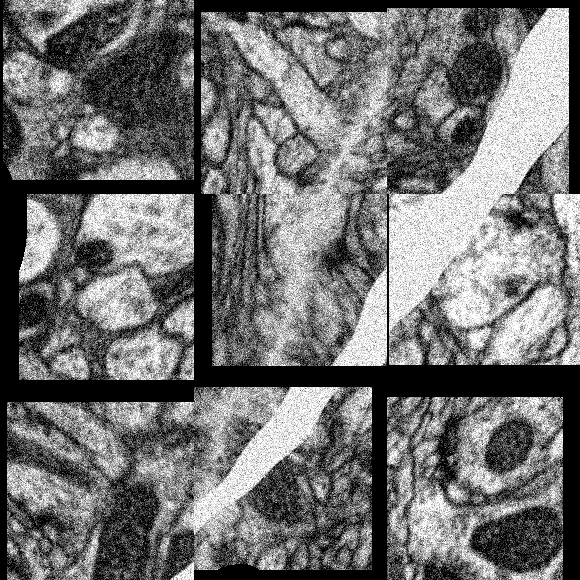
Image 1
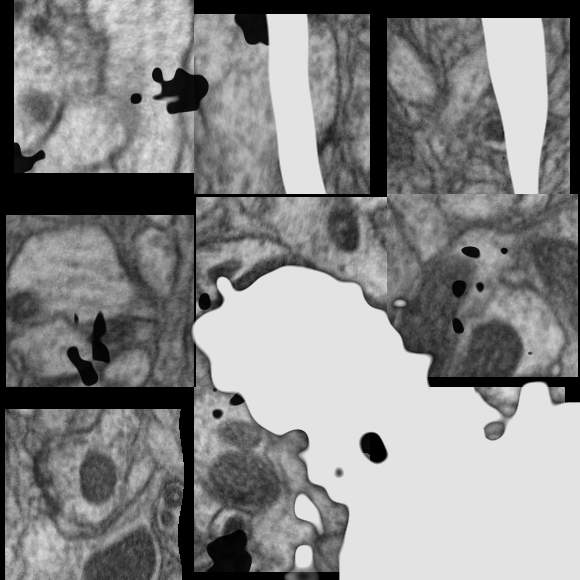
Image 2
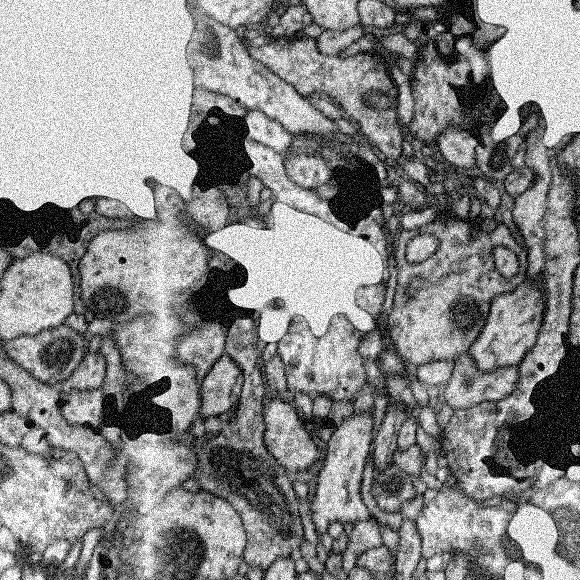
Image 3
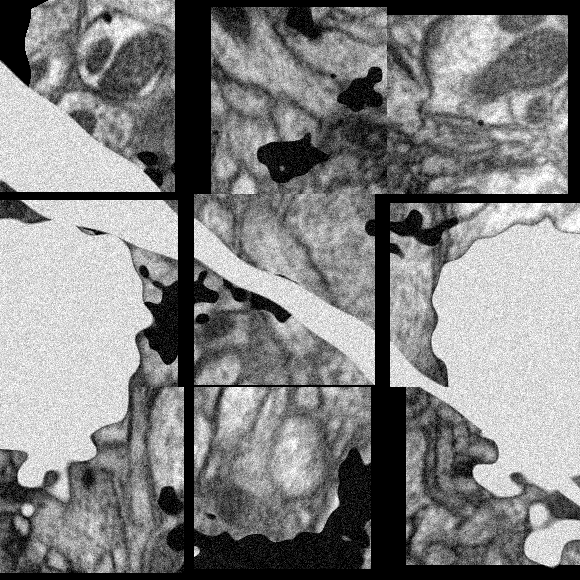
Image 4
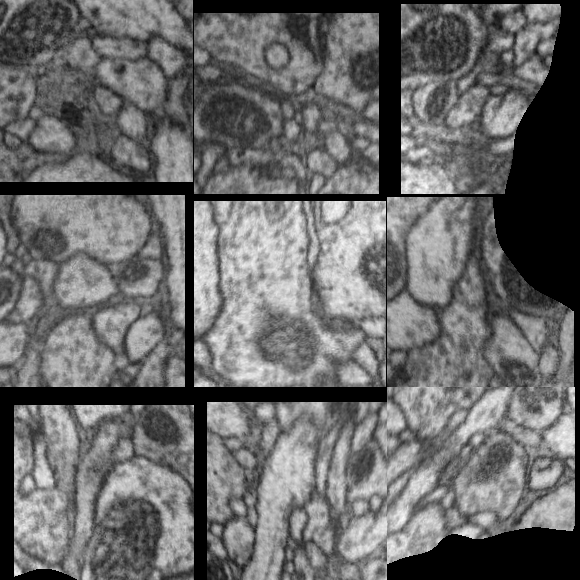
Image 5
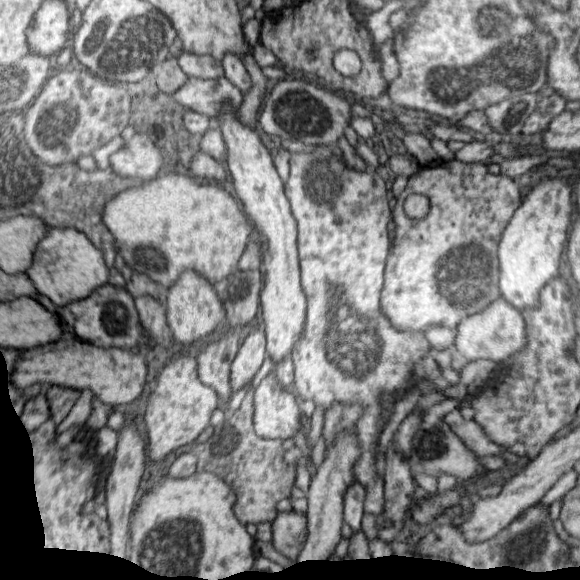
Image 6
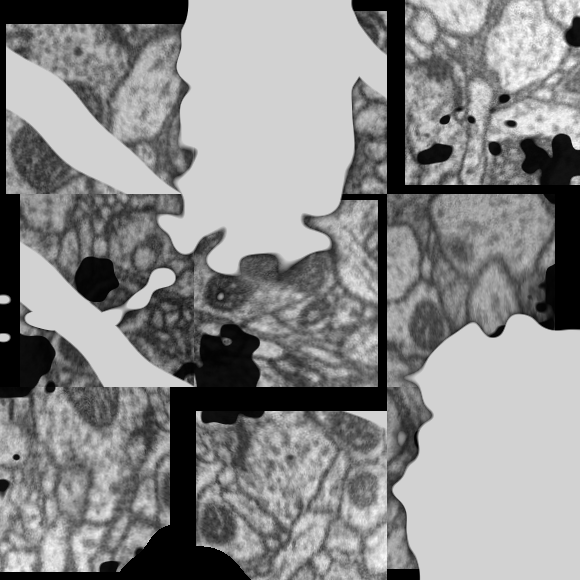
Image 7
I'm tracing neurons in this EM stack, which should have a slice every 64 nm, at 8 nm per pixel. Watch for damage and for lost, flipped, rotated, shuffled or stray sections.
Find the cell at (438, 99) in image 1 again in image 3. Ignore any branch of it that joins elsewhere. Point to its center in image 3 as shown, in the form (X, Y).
(458, 147)

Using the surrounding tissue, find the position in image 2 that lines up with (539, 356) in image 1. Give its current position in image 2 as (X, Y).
(83, 425)

